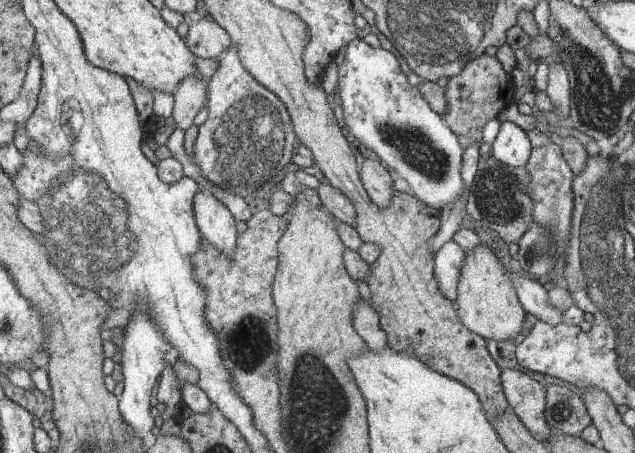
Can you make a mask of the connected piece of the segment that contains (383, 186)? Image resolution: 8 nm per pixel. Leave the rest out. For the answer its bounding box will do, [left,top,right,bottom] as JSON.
[360,157,395,208]

